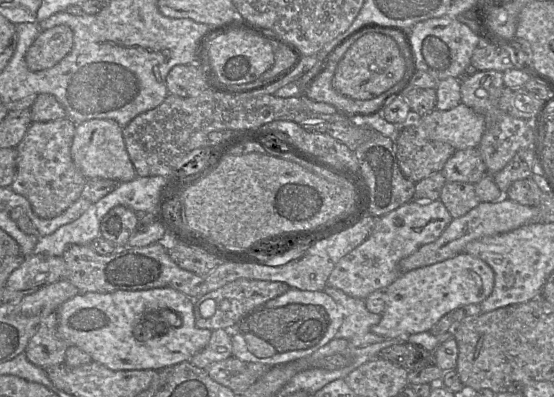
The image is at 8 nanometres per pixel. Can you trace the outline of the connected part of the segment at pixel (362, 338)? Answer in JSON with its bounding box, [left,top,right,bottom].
[323,285,385,348]

